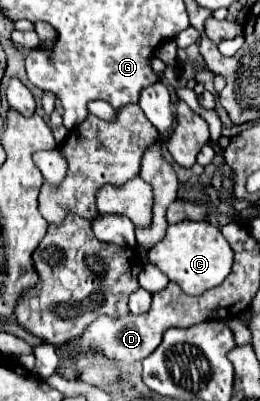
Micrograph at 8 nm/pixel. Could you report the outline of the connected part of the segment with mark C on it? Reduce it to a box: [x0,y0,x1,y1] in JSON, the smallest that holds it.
[148,221,234,295]

